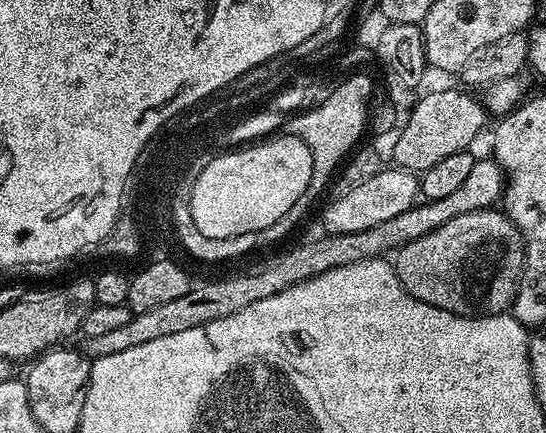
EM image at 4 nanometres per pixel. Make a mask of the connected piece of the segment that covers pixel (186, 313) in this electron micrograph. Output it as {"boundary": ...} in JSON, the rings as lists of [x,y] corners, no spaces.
{"boundary":[[[479,157],[472,164],[472,173],[460,183],[456,192],[444,196],[441,200],[422,200],[408,212],[400,212],[400,216],[392,216],[392,220],[384,220],[384,224],[376,224],[376,228],[368,228],[364,232],[351,234],[326,234],[315,242],[306,242],[303,246],[294,246],[287,254],[279,256],[275,262],[267,264],[263,270],[255,274],[234,274],[231,278],[218,278],[215,282],[202,282],[191,285],[184,296],[179,296],[169,304],[159,304],[157,308],[148,308],[148,312],[134,314],[120,328],[112,328],[104,336],[86,338],[84,350],[91,359],[112,356],[112,352],[124,352],[127,348],[136,348],[136,344],[148,344],[148,340],[161,340],[164,336],[173,336],[175,332],[184,332],[188,328],[200,328],[200,324],[208,324],[212,320],[220,320],[224,316],[232,316],[232,312],[240,312],[240,308],[248,308],[248,304],[256,304],[256,300],[268,300],[276,292],[289,286],[300,284],[320,272],[328,272],[337,266],[352,264],[369,258],[380,258],[396,252],[404,244],[412,240],[420,240],[420,236],[428,236],[440,224],[448,224],[452,216],[464,216],[464,212],[473,210],[489,210],[494,202],[503,197],[504,175],[501,166],[493,157]]]}

